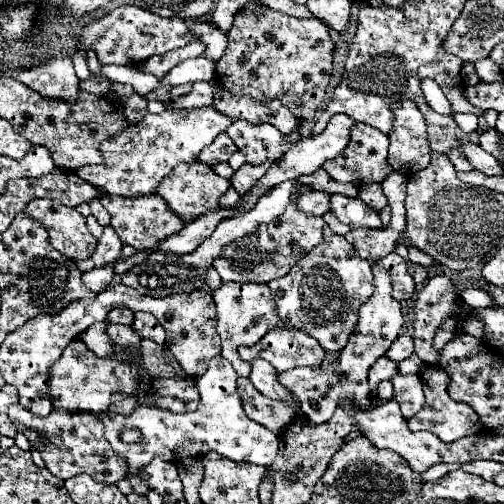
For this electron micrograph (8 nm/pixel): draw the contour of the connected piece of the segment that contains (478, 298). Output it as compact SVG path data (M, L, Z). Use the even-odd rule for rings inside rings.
M476 288L464 290L462 300L464 300L464 304L470 306L470 308L492 308L492 306L494 306L492 298L490 298L484 290L476 290Z

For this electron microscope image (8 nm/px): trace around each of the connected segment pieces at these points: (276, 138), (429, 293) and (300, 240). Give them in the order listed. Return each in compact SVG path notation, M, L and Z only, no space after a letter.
M234 120L226 134L242 144L242 154L250 164L264 164L266 160L278 158L282 150L290 148L284 142L284 134L272 124L250 124L246 120Z
M446 276L430 278L418 292L414 306L414 344L416 354L426 364L434 364L438 360L438 350L432 348L432 340L440 322L454 312L458 300L460 296Z
M294 190L294 198L290 206L286 206L282 218L278 222L270 222L266 226L258 226L250 238L242 238L242 242L234 242L234 246L226 246L222 250L222 258L214 260L214 268L226 282L270 282L274 278L286 276L290 268L308 254L310 248L322 242L322 226L324 220L320 216L308 216L298 212L294 202L298 200L300 190Z

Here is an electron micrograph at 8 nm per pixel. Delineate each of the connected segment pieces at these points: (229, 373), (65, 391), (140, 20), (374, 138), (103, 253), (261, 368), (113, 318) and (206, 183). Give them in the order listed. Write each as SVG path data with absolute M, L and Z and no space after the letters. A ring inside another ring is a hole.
M214 356L210 360L210 368L206 374L198 378L198 390L200 390L200 406L196 412L188 414L170 414L168 410L158 410L158 408L148 408L140 406L132 416L106 416L104 426L106 426L106 440L112 444L112 448L128 458L128 474L126 478L132 482L136 494L146 496L150 490L146 482L136 476L142 466L148 466L152 458L162 458L168 462L176 462L182 458L196 458L204 456L206 452L218 452L224 458L236 460L236 462L250 462L250 464L262 464L270 466L270 462L278 454L278 436L266 430L262 424L252 422L244 410L242 402L238 396L236 388L238 374L234 372L232 364L222 358ZM124 428L136 428L142 434L142 442L120 442L120 432Z
M78 340L70 342L62 358L50 368L50 398L54 408L100 412L110 406L110 396L114 392L134 394L136 388L138 388L138 360L130 358L128 362L120 362L120 358L96 358Z
M120 6L82 28L76 50L94 50L100 64L138 64L154 54L164 54L192 42L188 24L180 18L160 18L138 6Z
M354 124L354 130L350 130L350 146L346 146L346 150L342 150L342 154L330 162L326 162L326 166L322 166L330 178L334 178L336 182L352 182L356 186L368 184L368 182L382 182L390 172L390 164L388 164L388 136L382 134L380 130L374 130L368 124Z
M106 226L102 238L98 240L94 254L88 260L76 260L76 266L80 272L88 272L92 268L116 262L120 258L120 252L122 252L122 242L120 242L118 234L114 232L112 226Z
M256 358L252 360L252 374L250 374L250 380L254 384L254 388L258 388L264 396L272 398L272 400L290 400L290 402L296 402L296 398L290 398L290 392L278 384L276 380L276 370L262 358Z
M114 308L114 310L110 310L110 314L106 316L106 322L130 326L130 324L132 324L132 318L134 318L134 312L132 312L130 308Z
M192 162L192 164L178 164L158 186L158 194L168 202L168 206L184 220L184 222L192 222L196 220L200 214L208 212L208 210L218 210L218 198L230 188L230 182L220 178L218 174L212 172L212 168L208 164L200 164L200 162Z

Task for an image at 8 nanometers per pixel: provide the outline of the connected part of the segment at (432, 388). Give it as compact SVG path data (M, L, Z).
M424 364L422 370L420 370L420 380L424 384L426 404L424 404L424 408L414 418L408 420L408 428L412 432L416 432L416 430L428 430L428 432L436 434L438 438L442 438L444 442L454 442L458 438L482 432L482 424L480 424L476 412L470 406L454 402L448 396L448 392L446 392L446 388L448 388L448 376L446 376L444 370L436 370L436 368L430 368L430 366Z

